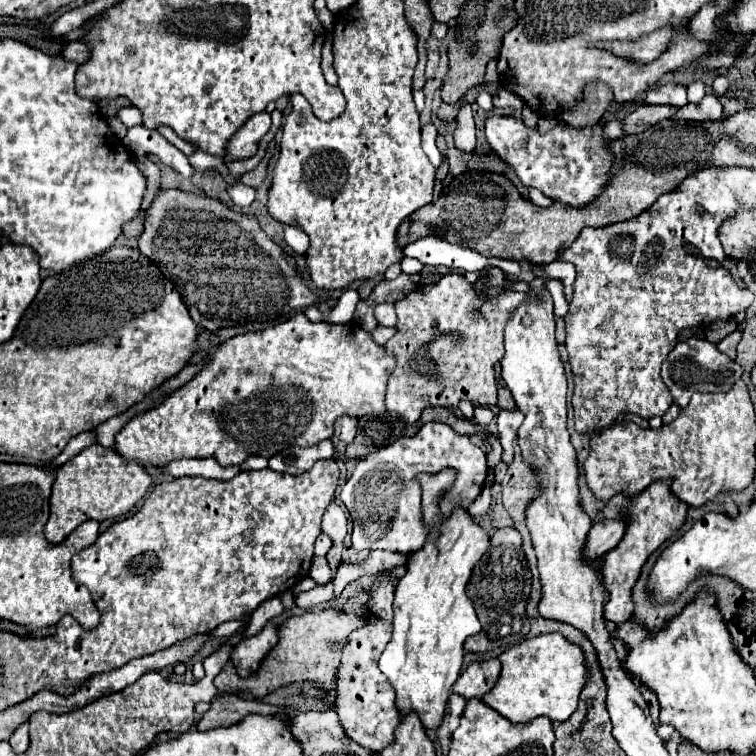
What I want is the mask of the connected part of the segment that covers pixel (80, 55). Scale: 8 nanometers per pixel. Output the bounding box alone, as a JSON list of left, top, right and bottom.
[60,40,88,64]

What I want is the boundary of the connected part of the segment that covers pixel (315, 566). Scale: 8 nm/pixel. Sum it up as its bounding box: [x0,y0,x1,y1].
[310,556,330,584]

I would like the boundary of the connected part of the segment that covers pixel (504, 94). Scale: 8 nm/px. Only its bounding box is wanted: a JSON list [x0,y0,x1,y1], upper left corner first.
[494,88,524,112]

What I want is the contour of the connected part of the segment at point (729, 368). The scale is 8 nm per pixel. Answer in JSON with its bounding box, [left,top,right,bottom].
[662,338,742,406]

